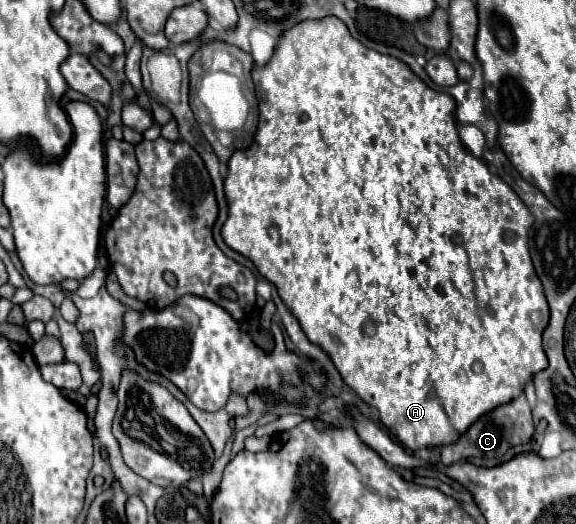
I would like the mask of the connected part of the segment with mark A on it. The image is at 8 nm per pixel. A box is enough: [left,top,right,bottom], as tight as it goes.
[221,18,549,452]

